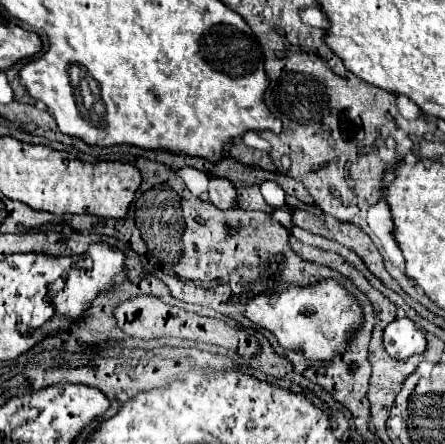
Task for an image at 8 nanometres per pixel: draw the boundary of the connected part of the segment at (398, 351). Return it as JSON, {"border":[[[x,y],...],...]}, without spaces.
{"border":[[[409,318],[393,320],[383,332],[383,346],[395,360],[407,360],[425,350],[425,334]]]}

